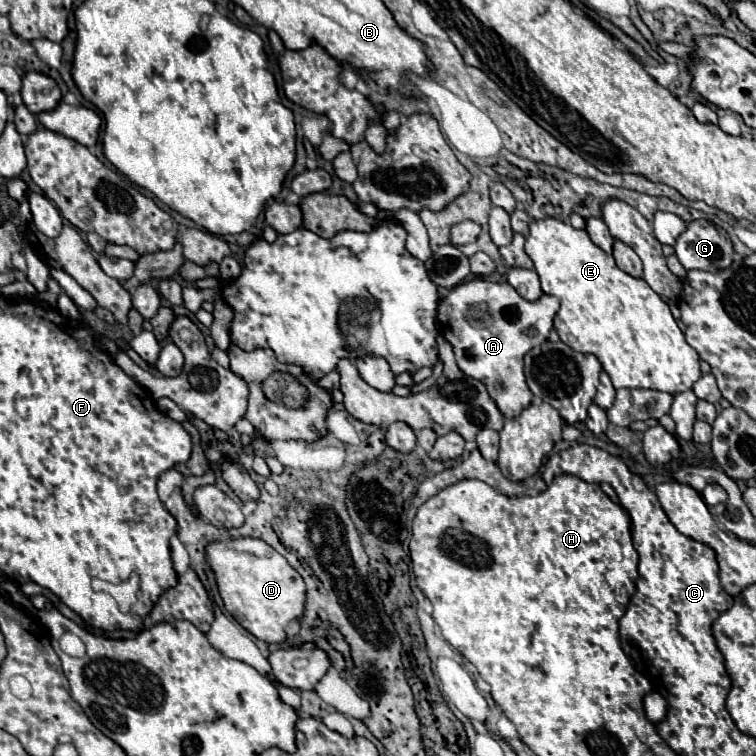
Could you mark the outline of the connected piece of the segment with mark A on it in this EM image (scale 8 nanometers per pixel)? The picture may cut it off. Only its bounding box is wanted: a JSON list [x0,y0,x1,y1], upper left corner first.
[437,278,559,420]

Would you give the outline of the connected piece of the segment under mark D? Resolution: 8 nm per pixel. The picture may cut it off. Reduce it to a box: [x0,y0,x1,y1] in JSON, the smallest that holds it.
[205,538,305,642]

